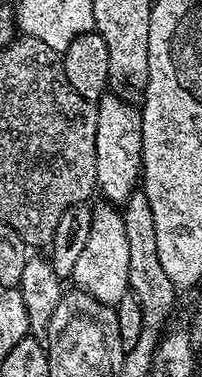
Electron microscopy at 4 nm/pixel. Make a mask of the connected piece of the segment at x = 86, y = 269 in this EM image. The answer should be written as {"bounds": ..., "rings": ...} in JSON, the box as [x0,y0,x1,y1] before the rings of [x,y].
{"bounds":[70,205,129,307],"rings":[[[110,205],[95,206],[92,209],[92,223],[89,224],[89,241],[77,259],[70,281],[78,289],[93,296],[101,304],[118,307],[121,299],[129,293],[129,243],[125,240],[123,215]]]}

